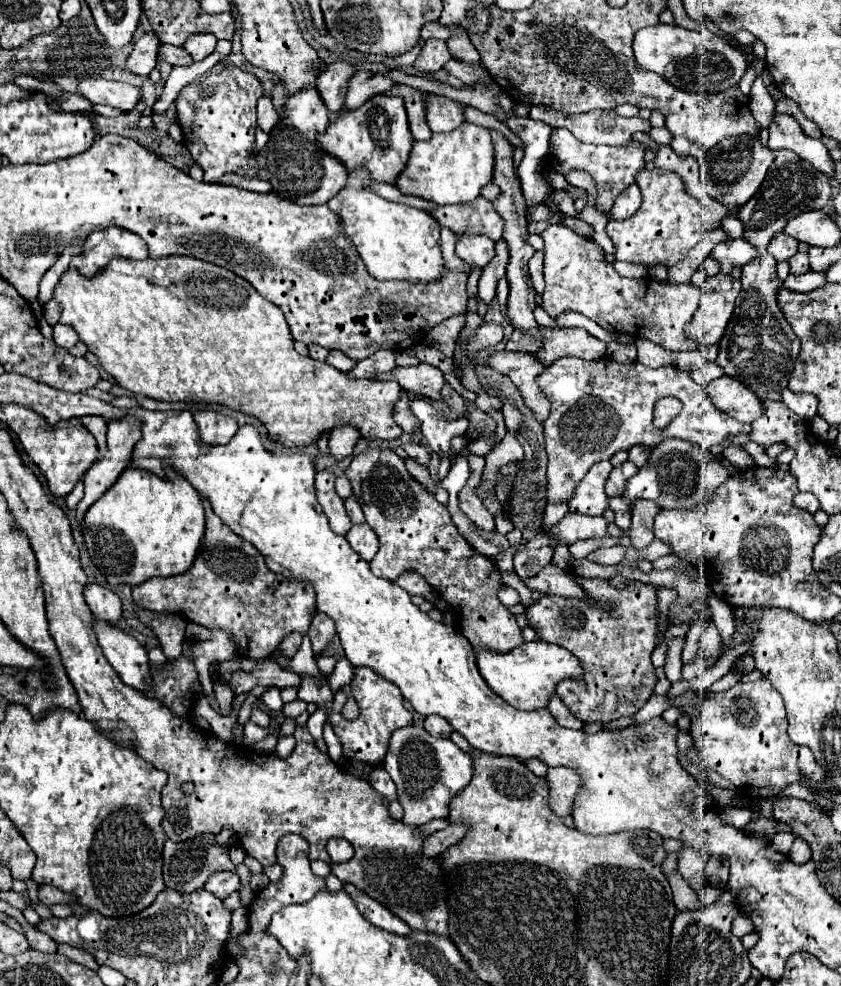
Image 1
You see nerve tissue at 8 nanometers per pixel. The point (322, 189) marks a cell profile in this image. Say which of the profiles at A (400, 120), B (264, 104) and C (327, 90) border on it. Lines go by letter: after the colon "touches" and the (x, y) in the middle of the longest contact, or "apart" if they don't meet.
A: touches (326, 149)
B: touches (274, 125)
C: touches (322, 101)

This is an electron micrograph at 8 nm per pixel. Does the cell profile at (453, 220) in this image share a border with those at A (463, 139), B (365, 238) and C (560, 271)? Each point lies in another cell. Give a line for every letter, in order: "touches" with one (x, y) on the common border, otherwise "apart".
A: touches (459, 203)
B: touches (434, 218)
C: apart

